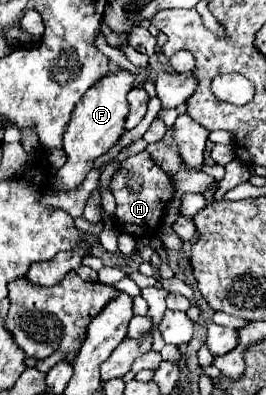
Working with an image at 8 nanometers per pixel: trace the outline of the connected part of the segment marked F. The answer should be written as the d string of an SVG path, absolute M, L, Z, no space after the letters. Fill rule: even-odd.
M117 70L113 74L103 76L103 80L97 80L97 84L89 88L87 96L83 96L83 100L75 106L63 138L63 150L67 152L69 160L63 168L59 168L51 176L51 186L55 190L77 188L85 180L87 172L93 168L93 162L117 144L119 136L125 132L127 92L135 88L135 84L137 84L135 74L127 70Z

